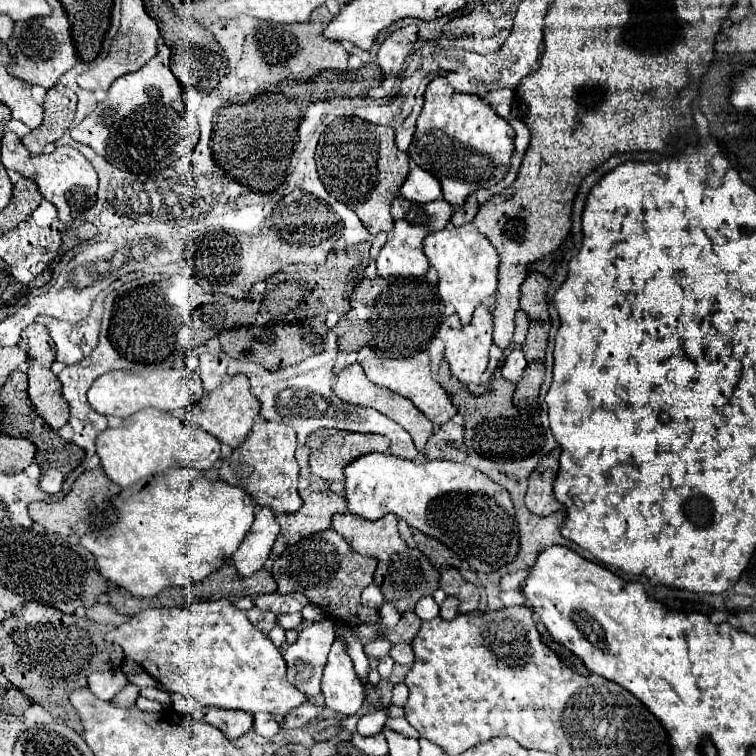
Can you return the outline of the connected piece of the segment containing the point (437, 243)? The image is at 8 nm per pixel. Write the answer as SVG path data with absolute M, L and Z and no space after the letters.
M464 224L460 228L446 226L424 238L424 254L430 260L430 266L438 272L438 294L444 304L452 304L462 324L468 324L476 306L496 294L496 272L498 272L498 254L490 240L478 232L474 224Z

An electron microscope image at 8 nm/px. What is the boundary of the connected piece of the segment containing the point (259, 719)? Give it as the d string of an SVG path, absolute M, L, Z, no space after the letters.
M254 714L254 730L264 738L272 738L280 732L280 724L272 714Z

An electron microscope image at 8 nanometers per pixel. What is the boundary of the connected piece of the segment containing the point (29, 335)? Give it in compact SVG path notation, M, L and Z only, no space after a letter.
M30 324L28 328L24 328L22 340L28 346L28 362L30 362L30 366L28 366L28 396L30 396L30 402L34 404L36 412L52 426L52 430L58 430L68 422L68 402L66 402L66 398L62 398L62 386L50 370L50 366L54 362L54 344L48 336L48 330L42 324Z

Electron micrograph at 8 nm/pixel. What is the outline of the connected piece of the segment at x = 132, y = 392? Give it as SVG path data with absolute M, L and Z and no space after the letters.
M168 368L168 370L112 370L94 380L88 390L88 402L98 414L112 414L118 418L126 418L142 408L158 408L164 412L172 412L176 408L190 408L204 394L202 380L196 372L188 368Z

